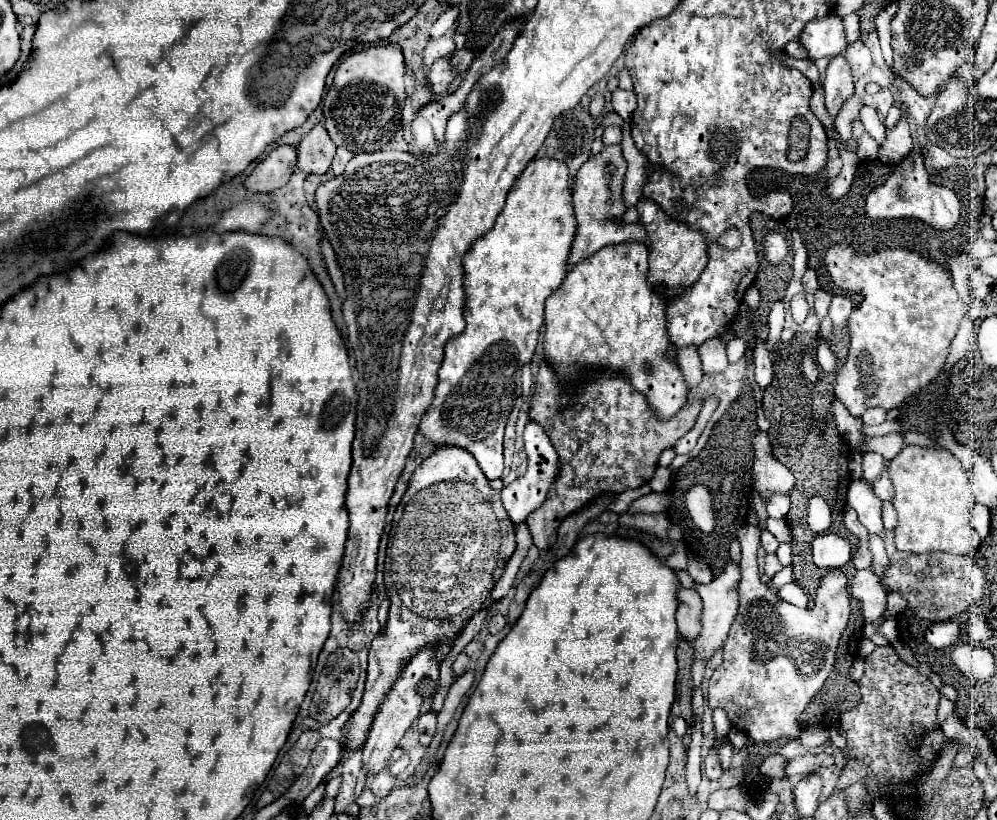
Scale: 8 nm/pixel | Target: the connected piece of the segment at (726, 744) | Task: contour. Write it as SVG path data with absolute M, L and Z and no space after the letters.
M728 738L724 739L719 746L713 746L713 750L716 752L721 762L722 768L727 770L731 766L732 760L732 746Z

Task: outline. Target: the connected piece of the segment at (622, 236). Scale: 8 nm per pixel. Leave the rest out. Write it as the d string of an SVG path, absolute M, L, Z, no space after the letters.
M610 145L604 147L598 155L590 157L582 169L578 171L578 177L574 181L572 187L572 205L574 205L574 213L576 213L576 235L574 235L574 243L570 249L570 259L568 265L576 265L582 259L594 255L596 251L600 251L606 245L616 245L622 241L646 241L646 235L642 231L640 225L624 225L620 215L626 211L624 203L622 203L622 181L624 181L624 173L626 173L626 159L622 155L622 147Z

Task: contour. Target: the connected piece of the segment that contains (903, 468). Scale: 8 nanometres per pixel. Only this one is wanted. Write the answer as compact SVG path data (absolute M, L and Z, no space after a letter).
M908 445L890 461L890 477L894 485L892 505L898 513L898 525L894 529L894 545L898 551L948 551L974 557L981 538L970 525L970 509L974 503L968 475L950 451Z

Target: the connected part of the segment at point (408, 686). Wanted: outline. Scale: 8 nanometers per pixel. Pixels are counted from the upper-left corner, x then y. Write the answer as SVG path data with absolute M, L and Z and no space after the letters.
M422 649L422 653L418 653L402 671L402 675L398 677L398 681L394 683L394 687L390 689L390 693L386 695L380 711L374 717L372 729L368 733L368 739L362 747L362 769L368 775L376 775L382 769L388 767L392 751L398 747L400 739L404 737L404 733L410 729L410 725L418 719L420 715L420 705L422 705L422 695L418 695L416 687L420 683L422 677L436 677L438 679L438 663L432 659L432 649Z

